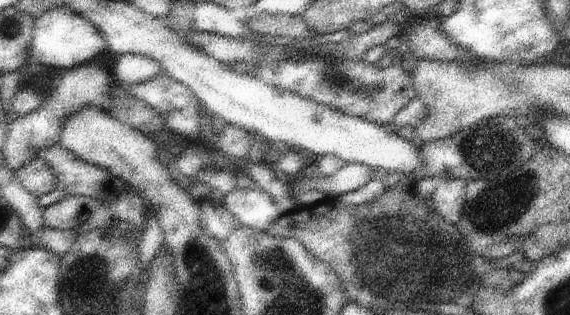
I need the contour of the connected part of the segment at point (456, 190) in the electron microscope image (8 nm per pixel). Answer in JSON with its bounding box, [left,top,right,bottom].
[434,178,467,226]

